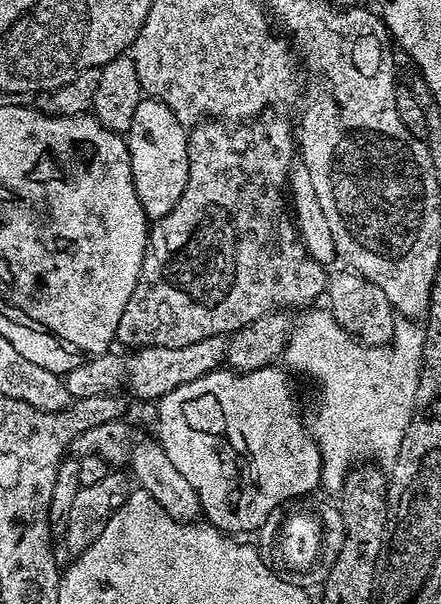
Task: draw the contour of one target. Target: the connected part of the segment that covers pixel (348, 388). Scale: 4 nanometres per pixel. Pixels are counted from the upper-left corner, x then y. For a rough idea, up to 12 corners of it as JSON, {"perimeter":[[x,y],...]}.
{"perimeter":[[330,309],[294,323],[282,361],[319,385],[309,429],[326,481],[395,461],[409,355],[364,346]]}

